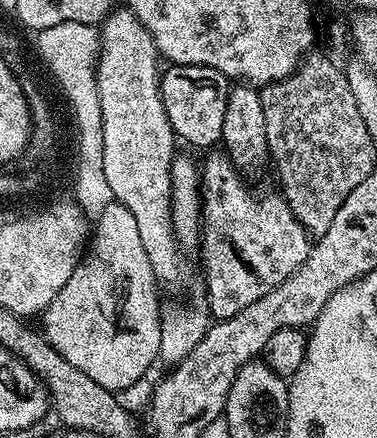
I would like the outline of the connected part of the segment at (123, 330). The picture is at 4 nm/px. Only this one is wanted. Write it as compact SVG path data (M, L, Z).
M113 201L94 219L89 243L70 281L43 311L42 334L70 365L82 369L102 389L118 393L159 360L162 302L156 290L156 274L150 269L134 213Z

